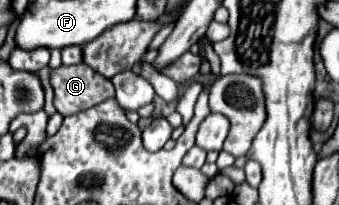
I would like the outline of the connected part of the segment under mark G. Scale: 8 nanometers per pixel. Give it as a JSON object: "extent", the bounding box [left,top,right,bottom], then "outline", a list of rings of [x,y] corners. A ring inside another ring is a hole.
{"extent":[49,64,115,116],"outline":[[[85,64],[59,66],[49,72],[55,92],[53,104],[61,116],[71,116],[109,98],[115,98],[111,80],[103,78]]]}

